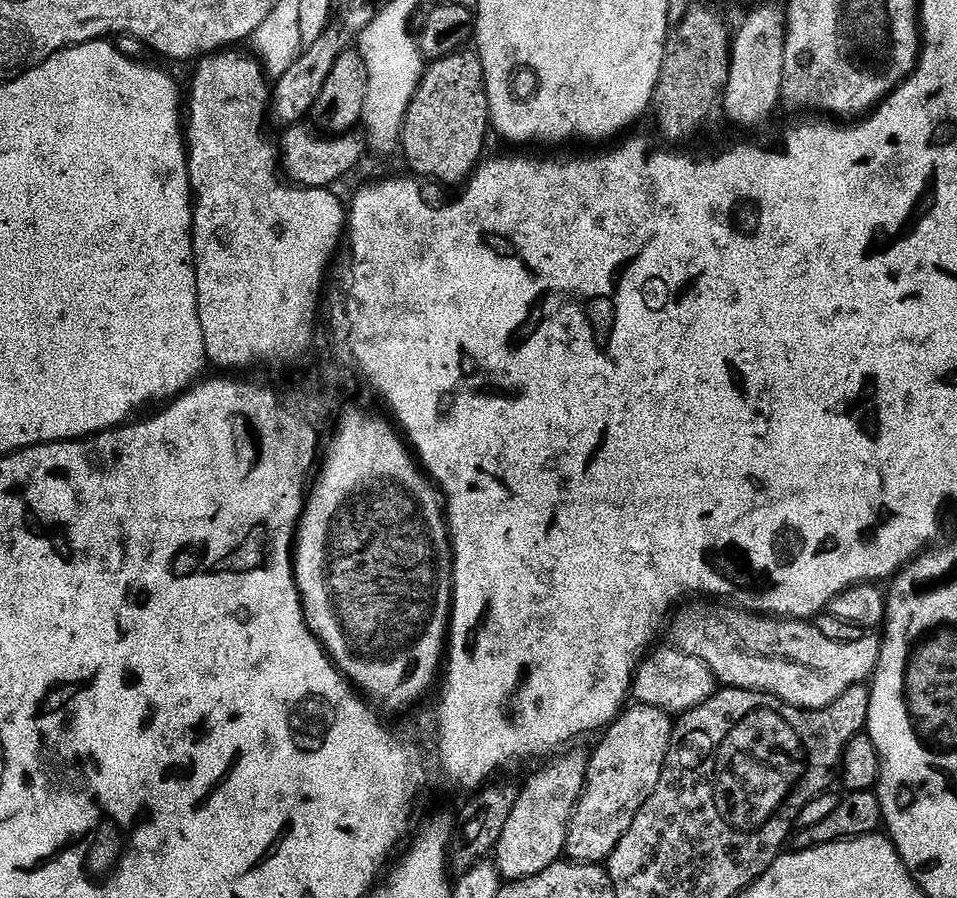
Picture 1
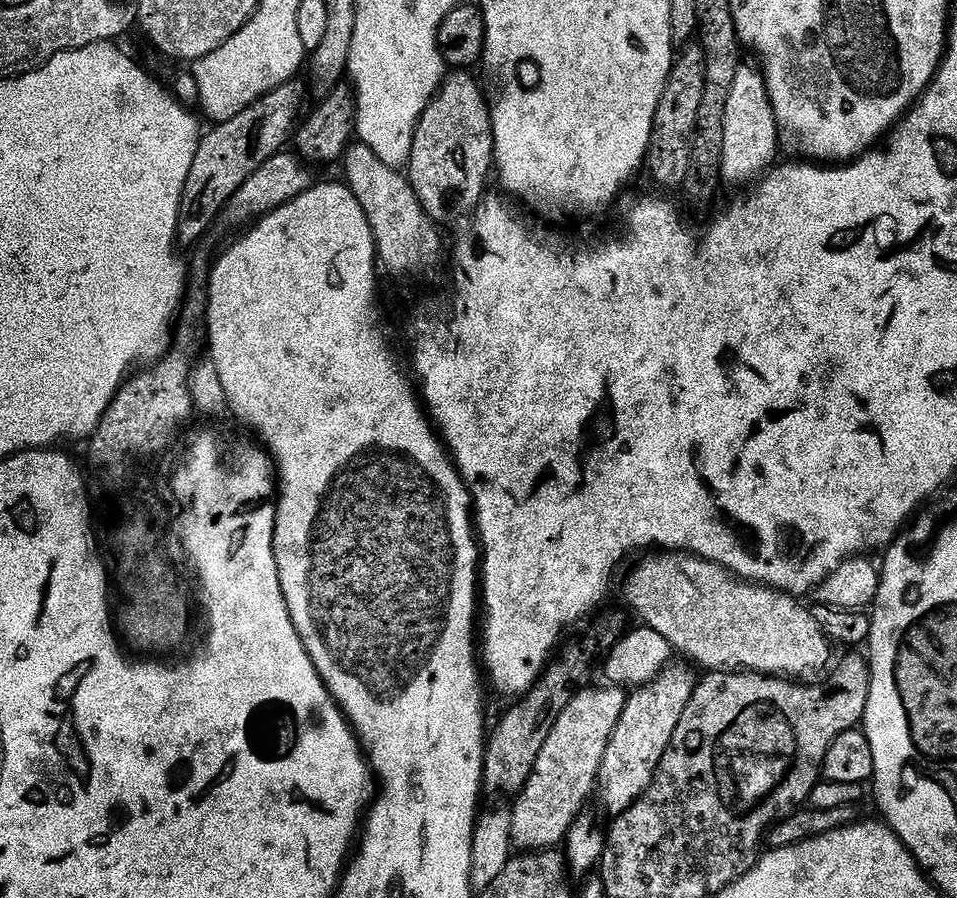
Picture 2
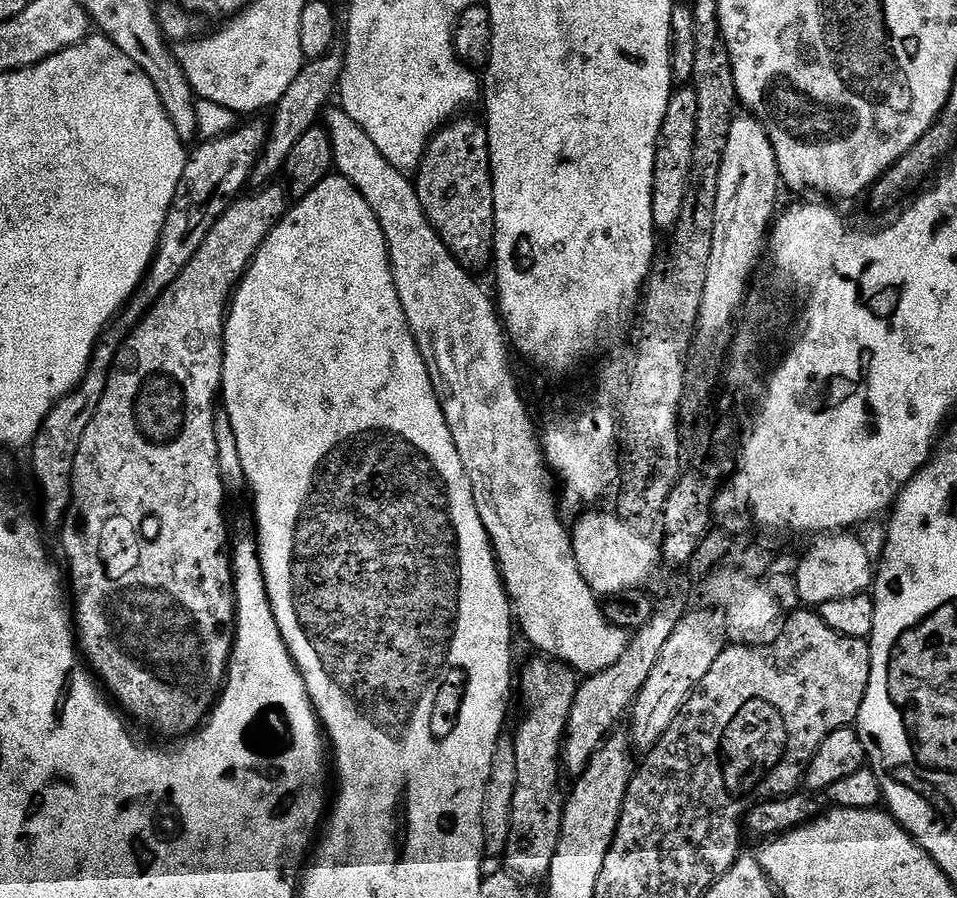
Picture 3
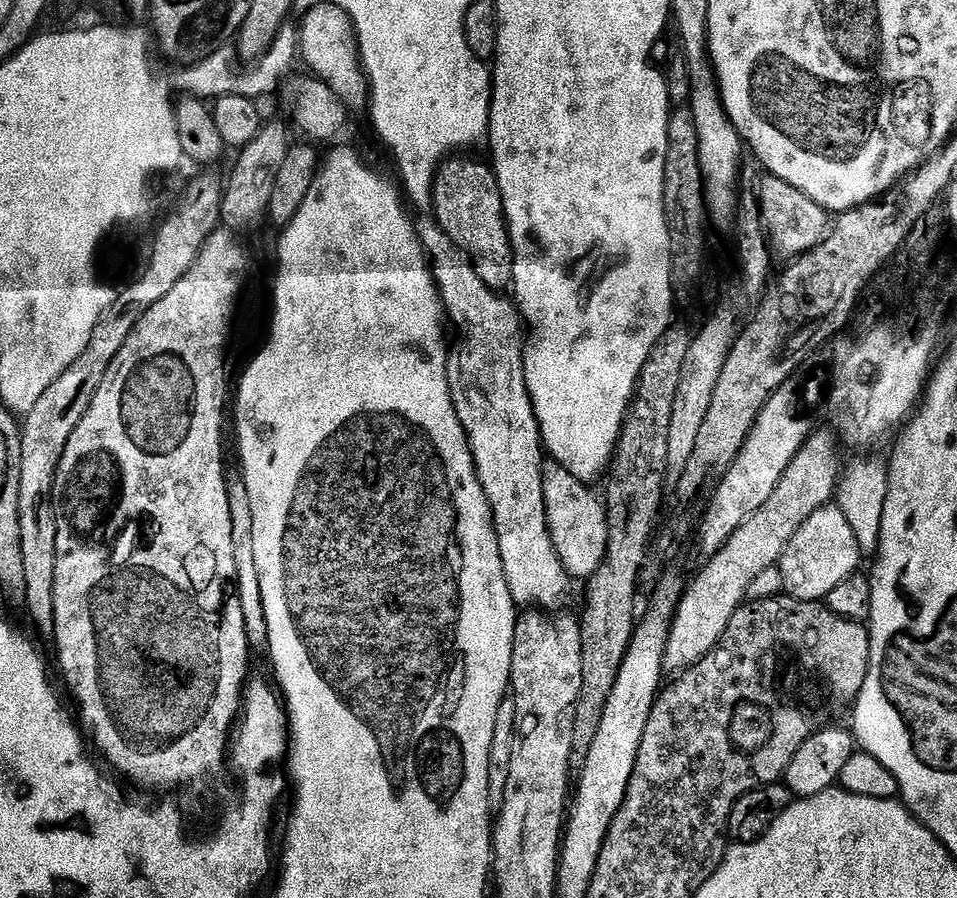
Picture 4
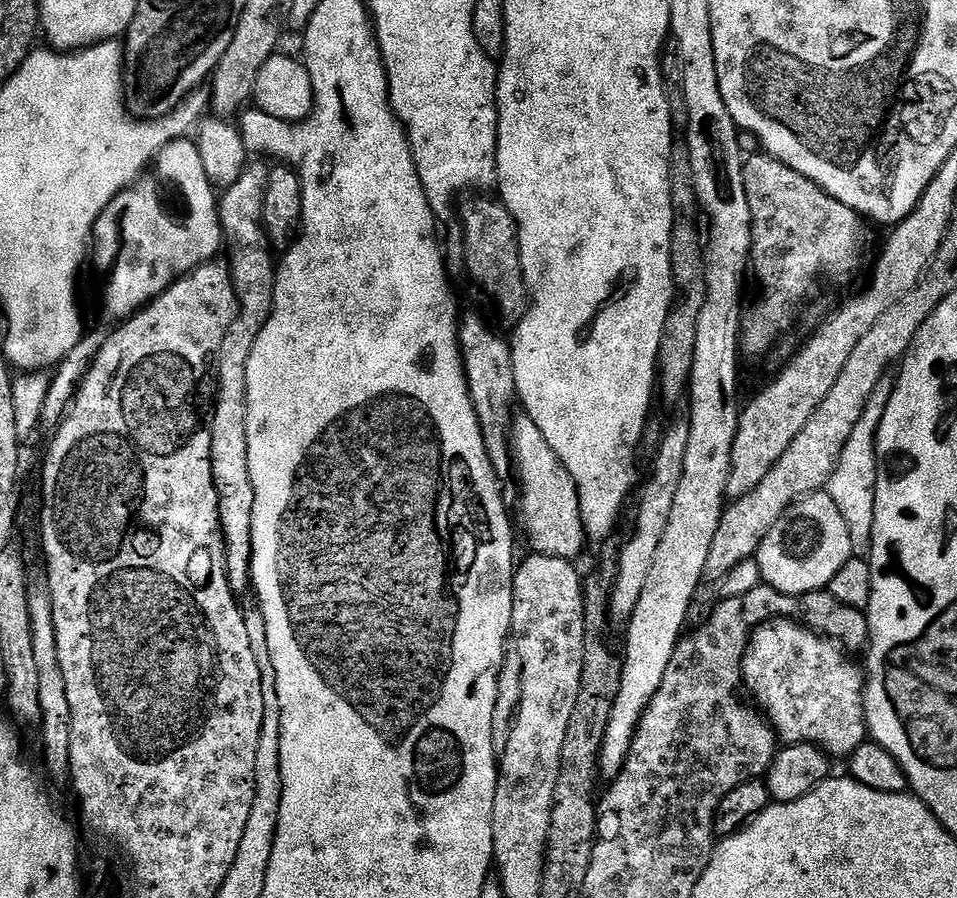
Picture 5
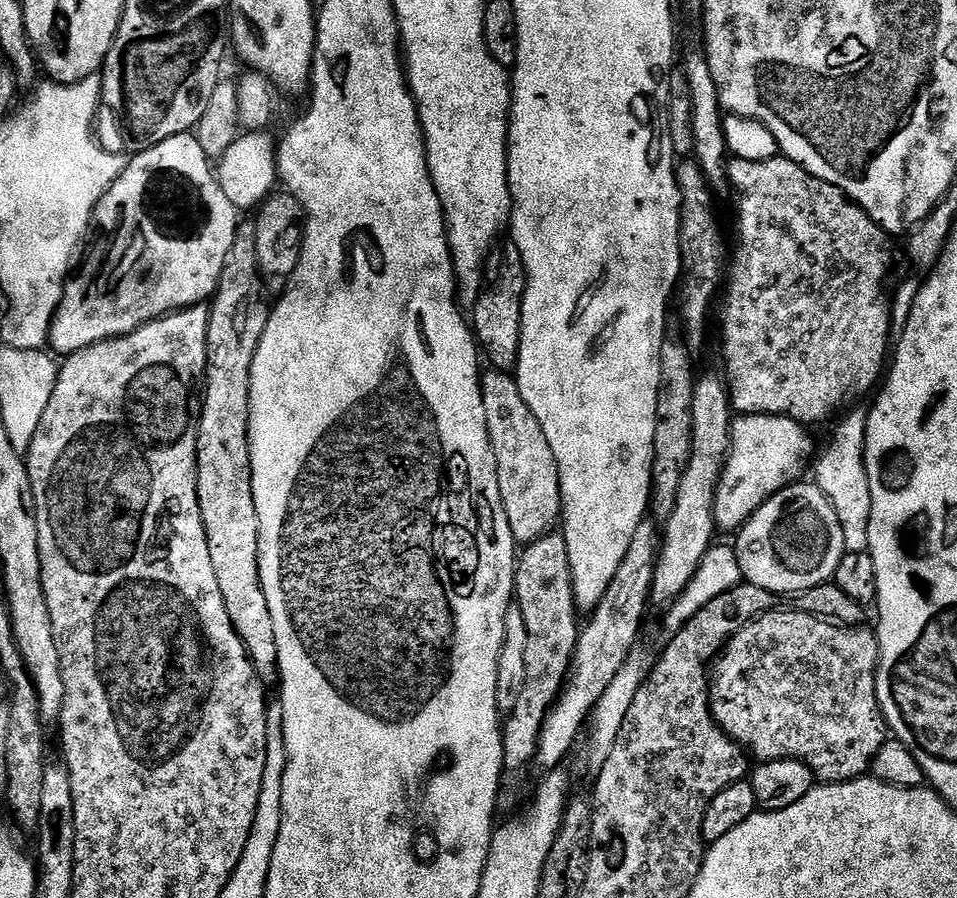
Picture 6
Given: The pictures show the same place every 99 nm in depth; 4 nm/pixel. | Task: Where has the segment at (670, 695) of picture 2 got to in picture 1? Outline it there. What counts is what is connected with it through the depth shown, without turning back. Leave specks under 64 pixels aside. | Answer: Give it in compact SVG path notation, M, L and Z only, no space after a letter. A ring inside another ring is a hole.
M639 702L633 703L615 723L608 725L599 737L596 753L591 753L588 777L568 824L564 851L569 861L603 865L611 858L662 778L672 745L673 727L674 720L669 713Z

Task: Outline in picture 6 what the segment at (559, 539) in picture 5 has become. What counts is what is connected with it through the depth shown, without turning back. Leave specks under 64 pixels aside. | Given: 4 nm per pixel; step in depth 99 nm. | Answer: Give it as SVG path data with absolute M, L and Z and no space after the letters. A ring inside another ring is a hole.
M504 370L489 371L481 375L480 393L482 402L486 406L486 426L496 459L498 490L502 494L502 506L510 522L510 534L515 538L517 545L527 546L553 531L561 519L558 462L554 462L554 450L550 450L550 442L546 442L546 434L542 434L542 426L538 426L538 418L534 418L530 406L526 406L526 398L522 398L522 390L518 390L515 375Z

